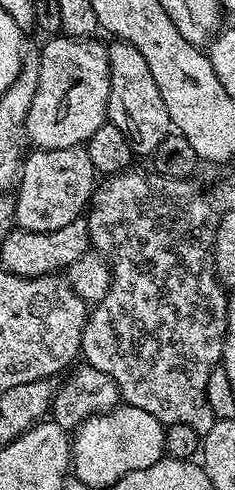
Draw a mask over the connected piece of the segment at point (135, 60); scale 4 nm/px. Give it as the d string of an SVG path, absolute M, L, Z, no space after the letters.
M115 41L107 48L109 57L109 101L107 117L109 122L117 125L121 133L127 135L134 154L154 156L155 150L162 145L173 128L169 109L165 109L165 101L161 101L161 92L157 90L157 81L153 81L153 73L149 73L149 65L145 57L133 45Z

